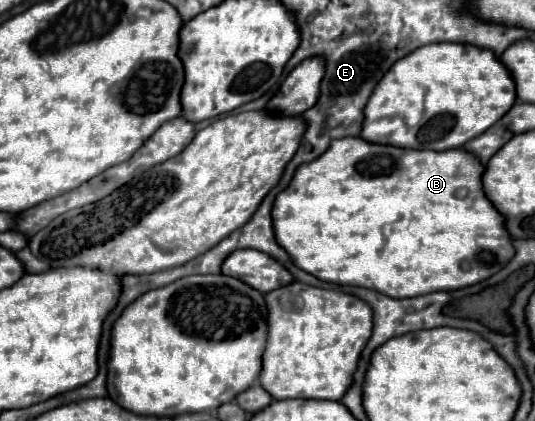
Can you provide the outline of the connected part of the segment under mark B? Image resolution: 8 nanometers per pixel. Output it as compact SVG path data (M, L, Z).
M347 137L347 139L335 139L331 147L319 155L317 159L303 163L297 167L291 183L287 189L283 189L273 203L273 227L275 227L275 239L277 243L289 253L291 261L315 275L321 281L335 283L335 285L353 285L353 287L365 287L365 289L375 289L383 295L389 297L417 297L423 293L433 293L433 291L451 291L459 287L467 287L473 283L479 283L491 275L495 275L513 255L511 247L511 237L505 231L503 217L495 211L491 201L485 197L481 189L481 175L483 167L475 163L475 157L467 155L463 149L447 149L447 151L415 151L415 149L399 149L391 145L375 145L367 143L361 137Z

